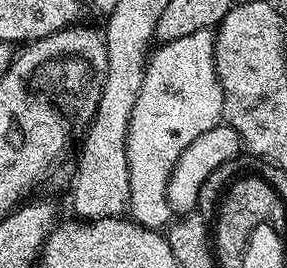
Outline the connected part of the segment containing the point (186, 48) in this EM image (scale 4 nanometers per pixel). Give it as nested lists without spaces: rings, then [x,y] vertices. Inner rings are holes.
[[[199,30],[195,34],[187,34],[185,38],[175,38],[171,42],[161,44],[148,57],[145,65],[143,86],[139,90],[139,98],[135,98],[135,110],[131,110],[131,122],[127,130],[127,170],[129,171],[129,207],[128,215],[144,228],[161,230],[174,219],[175,213],[167,202],[167,182],[171,178],[171,170],[175,170],[175,162],[179,162],[179,154],[204,134],[211,126],[222,123],[223,98],[225,91],[215,70],[213,57],[214,33],[210,30]]]

